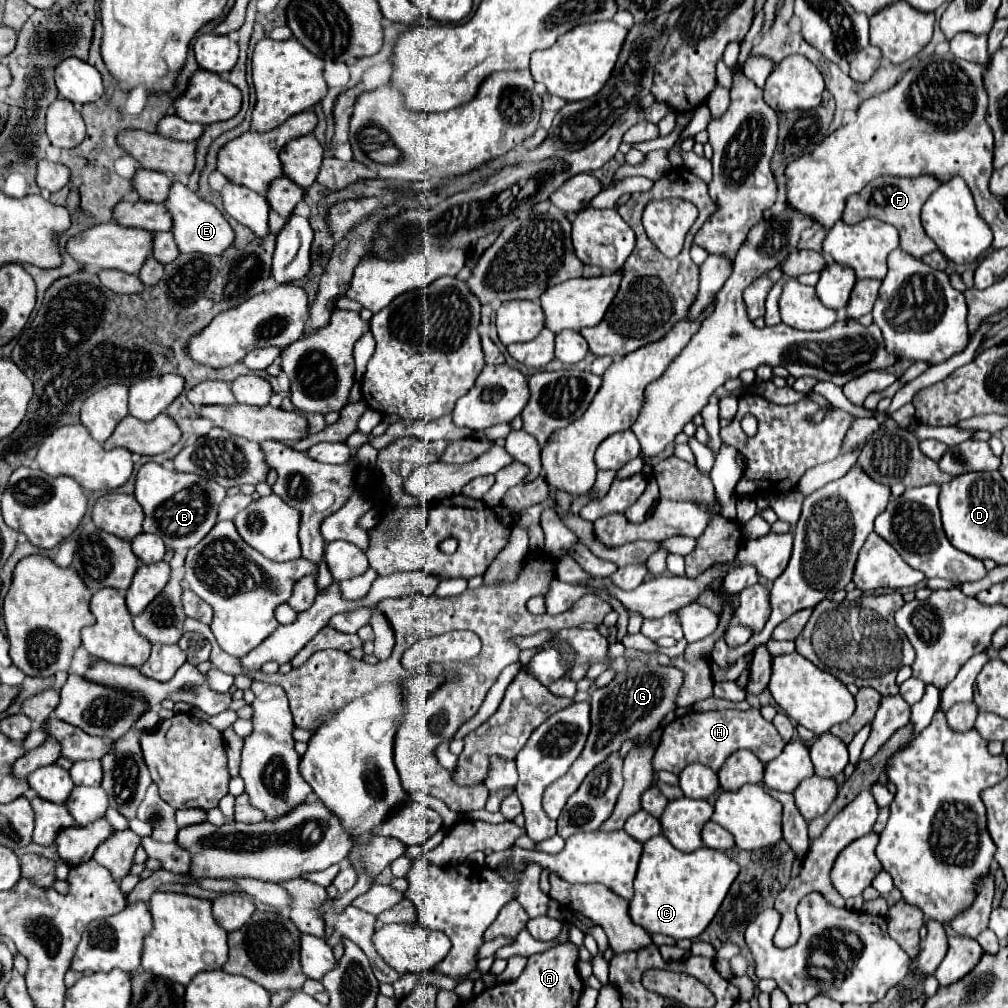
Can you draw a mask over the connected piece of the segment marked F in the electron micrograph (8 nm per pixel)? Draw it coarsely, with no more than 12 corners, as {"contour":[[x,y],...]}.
{"contour":[[881,176],[845,202],[843,220],[893,224],[915,258],[937,246],[919,214],[933,176]]}

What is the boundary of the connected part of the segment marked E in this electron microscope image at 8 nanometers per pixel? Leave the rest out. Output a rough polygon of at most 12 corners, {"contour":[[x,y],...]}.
{"contour":[[173,182],[165,206],[183,254],[219,256],[235,232],[213,204]]}

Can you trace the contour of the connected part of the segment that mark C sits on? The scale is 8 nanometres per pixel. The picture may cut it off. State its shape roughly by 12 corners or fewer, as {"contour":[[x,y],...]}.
{"contour":[[643,844],[629,916],[695,940],[739,864],[705,846]]}

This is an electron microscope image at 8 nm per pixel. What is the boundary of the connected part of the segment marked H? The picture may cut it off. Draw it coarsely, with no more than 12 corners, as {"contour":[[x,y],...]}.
{"contour":[[751,708],[687,712],[663,728],[655,772],[715,772],[739,748],[763,764],[785,742]]}

